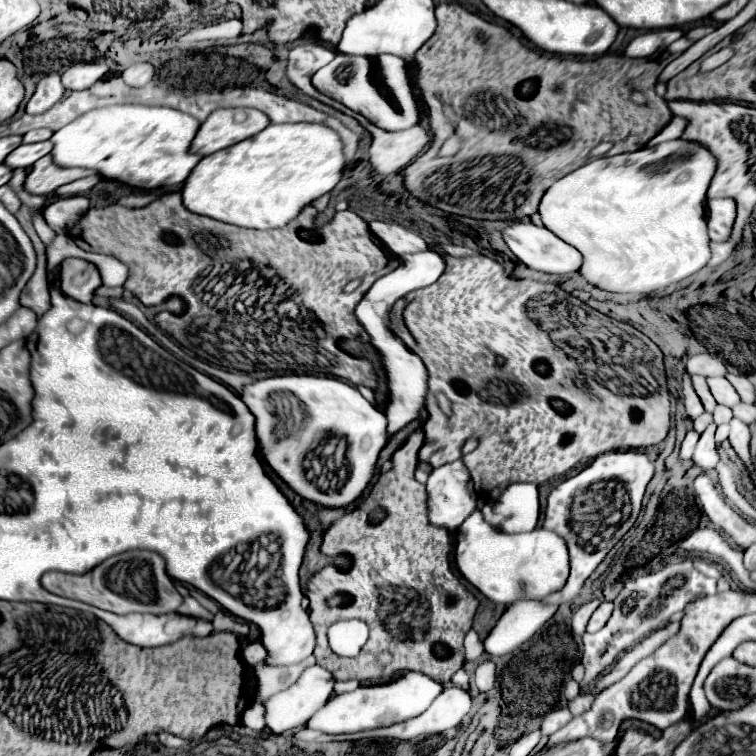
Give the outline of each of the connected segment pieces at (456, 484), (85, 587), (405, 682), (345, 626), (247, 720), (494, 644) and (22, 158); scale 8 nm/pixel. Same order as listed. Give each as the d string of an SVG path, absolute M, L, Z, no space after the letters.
M462 462L432 470L426 482L428 518L436 526L456 530L476 508L476 492Z
M130 550L116 554L94 570L86 574L64 574L64 572L48 572L42 576L42 586L58 596L82 600L96 608L128 614L128 612L148 612L148 614L170 614L182 604L182 596L176 592L172 578L166 574L162 556L148 550Z
M408 672L396 682L378 684L378 686L360 686L354 692L332 696L308 720L308 728L314 728L326 734L348 734L348 732L362 732L362 730L392 726L396 722L404 722L408 718L422 714L440 692L442 692L442 684L438 684L436 680L420 672Z
M357 619L348 622L338 621L331 628L329 644L339 656L354 657L360 653L368 637L369 628L365 622Z
M254 702L242 716L242 722L248 726L248 728L254 728L254 730L262 730L264 728L264 712L258 712L254 708L262 708L262 704Z
M520 598L500 616L496 626L484 640L490 656L504 656L528 642L558 610L558 604L544 604L542 600Z
M50 140L36 142L36 144L20 144L16 150L12 150L12 154L8 154L4 164L8 164L12 170L30 168L36 160L46 156L50 150L52 150L52 142Z

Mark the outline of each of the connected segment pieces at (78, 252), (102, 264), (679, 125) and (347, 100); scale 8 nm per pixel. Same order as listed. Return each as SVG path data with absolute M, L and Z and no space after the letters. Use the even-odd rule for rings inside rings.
M56 236L52 244L46 246L46 258L48 258L48 270L56 272L56 256L90 256L84 252L70 236Z
M112 256L98 260L98 270L100 270L102 282L106 282L106 286L122 286L128 276L126 264L122 264L120 260L116 260Z
M672 118L672 122L660 132L660 134L656 134L650 142L648 142L648 146L656 146L656 144L660 144L660 142L666 142L666 140L674 140L674 138L680 138L682 136L682 130L686 128L686 122L682 120L682 118Z
M338 52L336 58L326 64L324 68L320 68L314 76L312 76L312 84L326 96L342 102L344 106L348 106L350 110L362 114L364 118L368 118L370 122L374 122L378 128L384 130L402 130L400 126L400 114L398 108L394 106L394 102L390 98L384 96L384 88L372 78L372 62L366 56L356 56L356 54L342 54Z

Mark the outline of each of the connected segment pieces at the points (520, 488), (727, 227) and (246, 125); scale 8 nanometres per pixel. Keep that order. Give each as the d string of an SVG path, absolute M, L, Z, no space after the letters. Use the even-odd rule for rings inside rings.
M510 484L496 502L486 504L482 508L484 520L504 532L504 534L518 534L526 530L534 530L540 516L540 502L538 502L538 488L534 484Z
M732 198L708 200L708 232L712 242L726 242L736 218L736 202Z
M222 108L214 110L200 126L190 150L200 156L210 156L218 150L234 146L256 136L270 124L270 118L254 108Z

